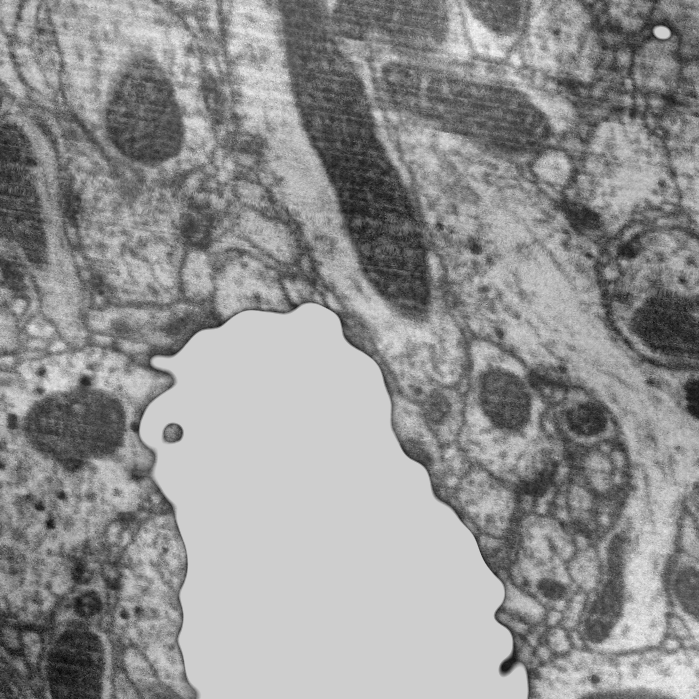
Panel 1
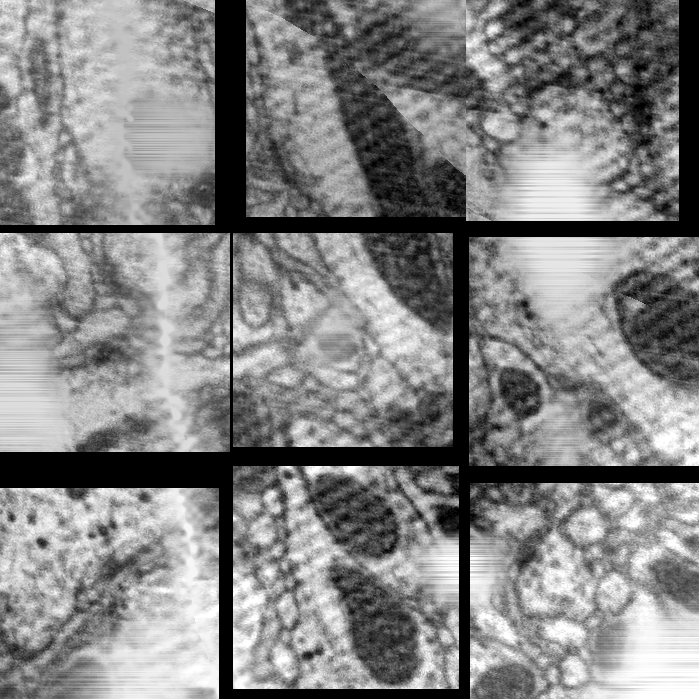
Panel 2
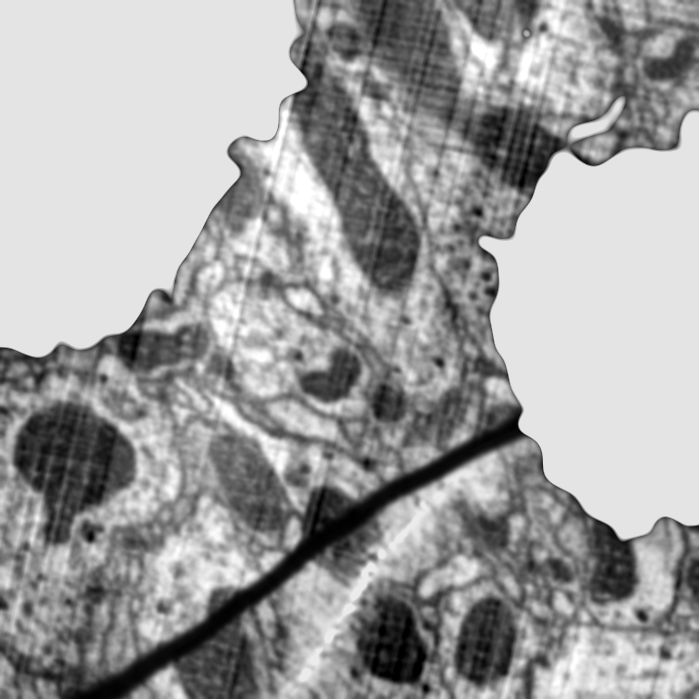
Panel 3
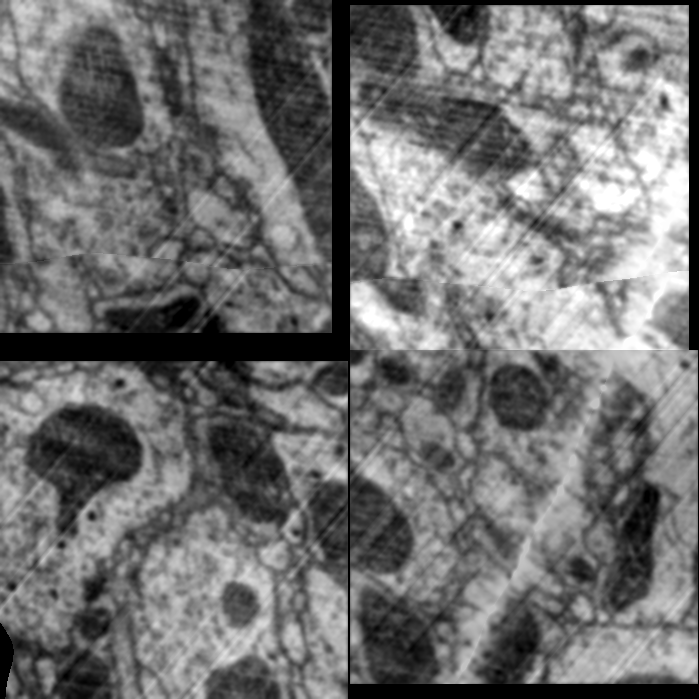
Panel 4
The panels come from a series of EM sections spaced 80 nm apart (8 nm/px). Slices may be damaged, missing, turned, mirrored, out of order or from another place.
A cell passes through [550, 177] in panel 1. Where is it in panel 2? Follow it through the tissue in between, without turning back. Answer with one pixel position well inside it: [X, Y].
[501, 123]

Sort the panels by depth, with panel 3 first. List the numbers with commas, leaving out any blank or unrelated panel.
3, 4, 1, 2

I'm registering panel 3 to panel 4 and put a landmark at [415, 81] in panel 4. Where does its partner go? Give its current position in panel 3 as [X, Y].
[445, 83]

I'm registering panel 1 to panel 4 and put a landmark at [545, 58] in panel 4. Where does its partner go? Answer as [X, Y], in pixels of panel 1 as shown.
[578, 45]

